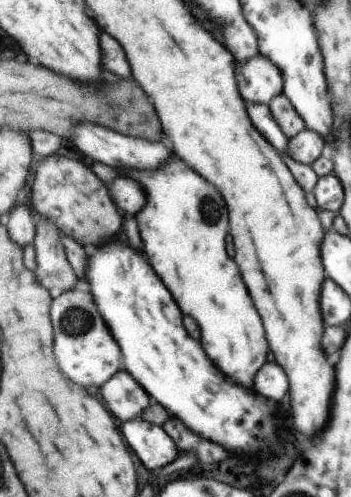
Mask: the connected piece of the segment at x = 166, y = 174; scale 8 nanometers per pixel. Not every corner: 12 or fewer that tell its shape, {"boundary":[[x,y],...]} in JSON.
{"boundary":[[180,159],[146,183],[144,253],[208,359],[252,387],[268,347],[224,251],[226,207]]}

